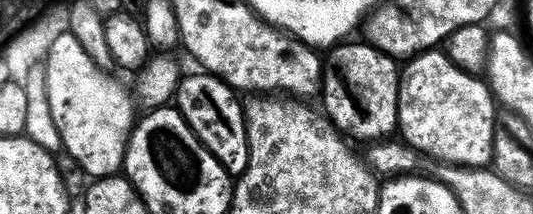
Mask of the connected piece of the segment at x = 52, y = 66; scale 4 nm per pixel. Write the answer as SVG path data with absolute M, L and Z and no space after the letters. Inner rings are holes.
M68 31L54 36L43 72L53 125L74 163L93 179L118 176L125 168L125 152L135 128L135 101L130 90L128 93L114 74L99 71L95 59L83 51L79 39Z

